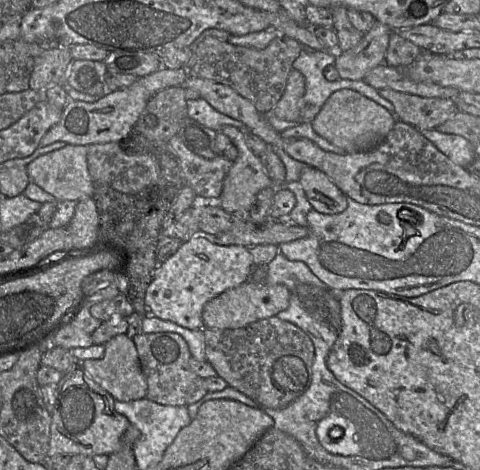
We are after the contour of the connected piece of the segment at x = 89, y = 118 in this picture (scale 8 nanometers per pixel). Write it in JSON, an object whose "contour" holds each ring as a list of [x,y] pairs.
{"contour":[[[161,68],[150,75],[138,78],[136,82],[126,88],[107,92],[96,102],[70,100],[63,109],[59,122],[41,139],[39,147],[45,147],[55,142],[86,146],[119,142],[130,134],[147,103],[155,94],[169,87],[181,86],[187,78],[185,68]]]}

